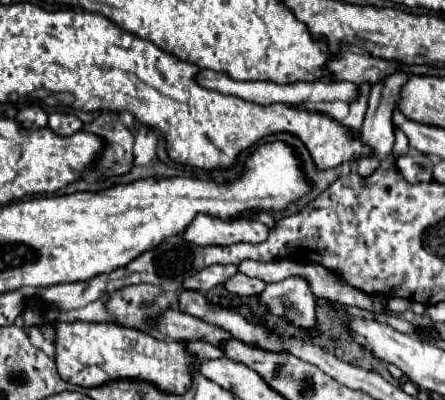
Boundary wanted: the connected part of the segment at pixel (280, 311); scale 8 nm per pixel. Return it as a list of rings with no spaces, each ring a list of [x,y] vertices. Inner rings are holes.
[[[292,276],[282,282],[268,284],[258,298],[260,298],[260,304],[266,306],[270,314],[288,320],[296,328],[308,332],[310,338],[318,336],[316,300],[306,280]]]

